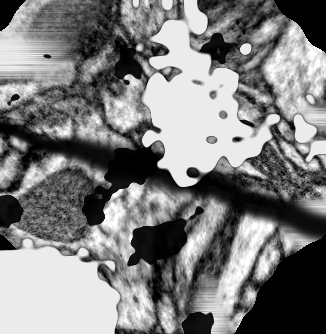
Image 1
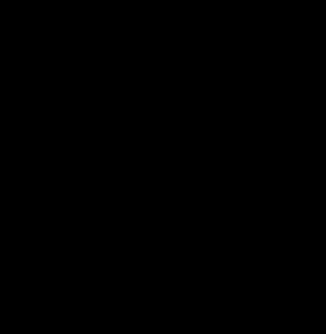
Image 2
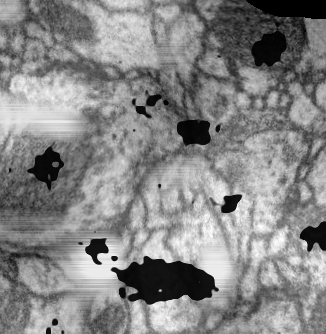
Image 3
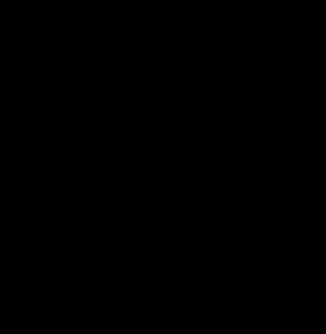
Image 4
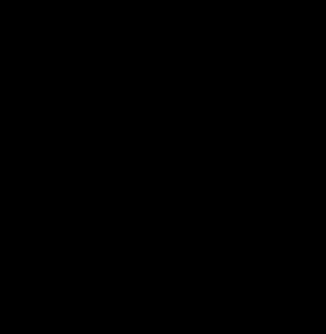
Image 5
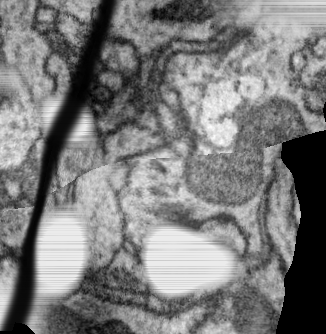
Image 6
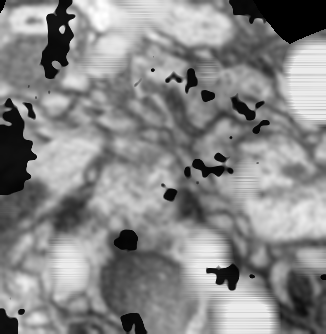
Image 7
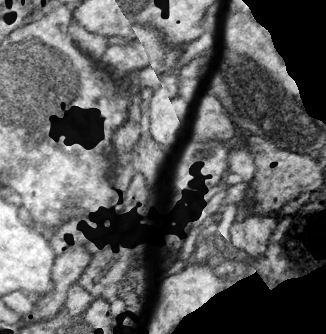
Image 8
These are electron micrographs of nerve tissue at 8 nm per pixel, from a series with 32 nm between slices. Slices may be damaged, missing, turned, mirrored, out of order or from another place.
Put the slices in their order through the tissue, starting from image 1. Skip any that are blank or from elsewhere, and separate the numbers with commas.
1, 6, 8, 7, 3

